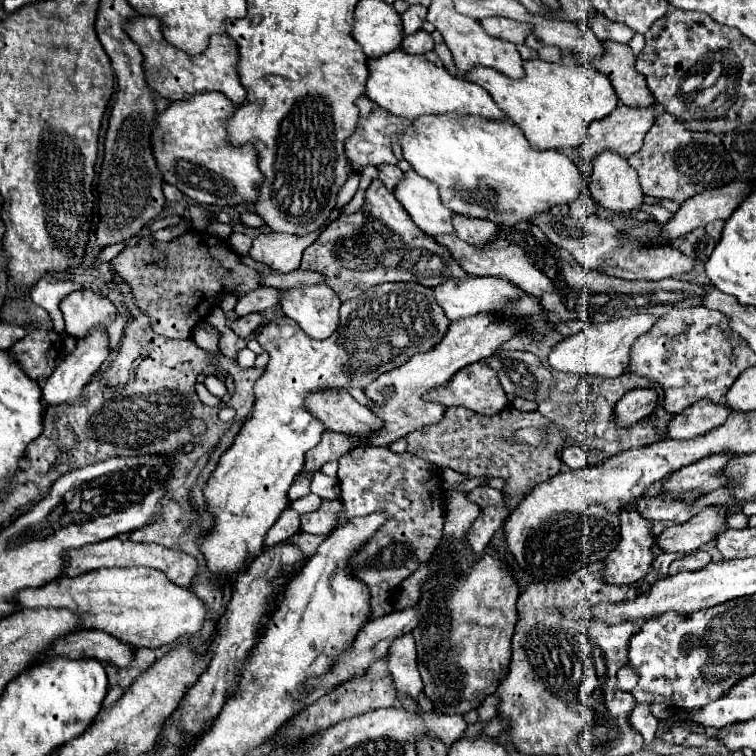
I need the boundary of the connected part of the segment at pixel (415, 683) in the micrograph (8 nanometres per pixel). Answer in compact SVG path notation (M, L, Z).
M412 634L398 636L398 640L390 644L388 668L392 672L396 690L416 700L418 694L424 690L424 684L420 680L420 672L416 666L416 646L414 646Z

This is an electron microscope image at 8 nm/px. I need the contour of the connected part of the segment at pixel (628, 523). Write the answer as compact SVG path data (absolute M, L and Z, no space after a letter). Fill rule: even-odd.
M622 508L620 544L618 548L614 548L614 552L608 552L608 556L604 558L604 568L600 570L602 582L604 584L634 584L634 582L644 580L644 576L652 568L652 562L656 560L654 544L656 544L656 538L652 534L652 522L642 518L636 510Z

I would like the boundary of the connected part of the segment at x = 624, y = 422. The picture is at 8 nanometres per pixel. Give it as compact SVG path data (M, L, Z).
M634 388L628 390L616 404L618 426L630 426L644 420L654 412L658 402L658 392L654 388Z

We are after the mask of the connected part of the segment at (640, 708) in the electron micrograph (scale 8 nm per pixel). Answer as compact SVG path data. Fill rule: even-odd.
M636 704L632 716L630 716L630 724L642 734L646 744L654 744L656 740L656 730L658 730L658 720L652 716L650 706L646 704Z

